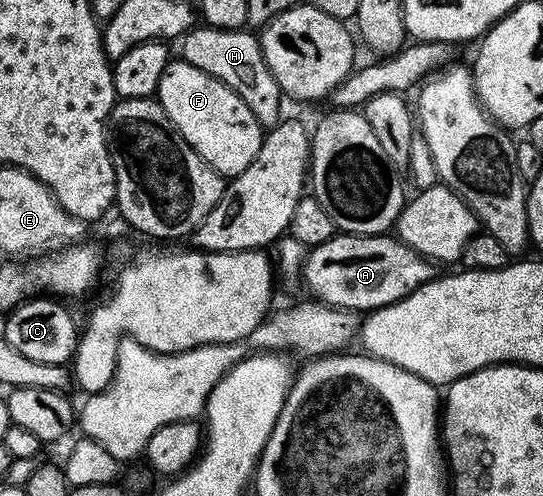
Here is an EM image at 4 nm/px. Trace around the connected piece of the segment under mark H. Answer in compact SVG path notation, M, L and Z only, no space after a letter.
M196 26L183 37L182 43L182 59L190 66L198 66L198 70L218 78L227 88L234 90L234 94L238 94L238 98L242 98L242 102L250 106L261 128L267 130L280 123L282 93L274 74L270 74L270 66L266 66L260 41L255 35L251 36L248 30L235 32Z

